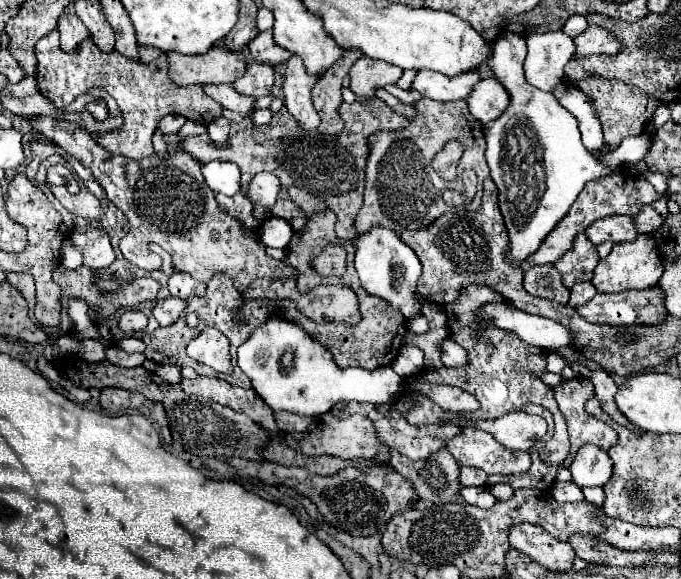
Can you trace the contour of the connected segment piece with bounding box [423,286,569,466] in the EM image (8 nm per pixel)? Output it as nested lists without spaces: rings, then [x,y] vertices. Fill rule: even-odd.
[[[485,286],[463,288],[459,300],[445,306],[445,312],[449,318],[447,326],[449,326],[451,338],[467,350],[469,362],[465,366],[457,366],[457,368],[427,370],[423,378],[425,378],[425,382],[451,384],[451,386],[463,388],[465,392],[471,392],[481,402],[481,408],[477,412],[464,415],[471,422],[495,420],[495,418],[505,416],[509,412],[521,412],[523,406],[529,402],[547,408],[553,414],[554,435],[543,447],[541,459],[547,464],[559,466],[569,456],[569,434],[565,418],[561,416],[561,410],[557,408],[553,388],[541,380],[541,376],[547,372],[549,352],[543,348],[537,348],[537,346],[529,346],[517,334],[503,330],[503,328],[497,328],[497,326],[485,328],[485,324],[483,324],[483,330],[481,328],[473,330],[469,326],[479,316],[479,308],[483,308],[487,304],[499,304],[501,300],[505,300],[505,298],[495,294],[493,288],[485,288]]]

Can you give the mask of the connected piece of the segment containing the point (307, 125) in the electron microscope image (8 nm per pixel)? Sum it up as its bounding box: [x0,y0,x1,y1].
[285,56,319,130]

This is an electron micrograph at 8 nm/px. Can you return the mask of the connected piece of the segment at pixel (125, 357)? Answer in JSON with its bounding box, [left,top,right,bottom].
[107,346,147,368]

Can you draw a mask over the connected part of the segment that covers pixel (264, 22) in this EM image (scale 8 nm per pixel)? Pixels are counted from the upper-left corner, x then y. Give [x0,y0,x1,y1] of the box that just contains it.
[257,8,273,30]

